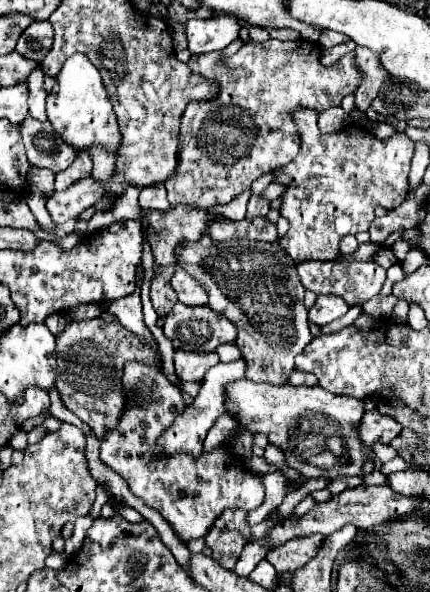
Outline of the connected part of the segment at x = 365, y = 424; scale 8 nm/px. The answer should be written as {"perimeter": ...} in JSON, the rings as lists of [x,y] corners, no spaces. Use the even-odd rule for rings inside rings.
{"perimeter":[[[372,410],[372,412],[364,414],[360,428],[358,428],[358,434],[360,434],[362,442],[372,444],[378,438],[382,442],[390,442],[400,434],[400,430],[402,430],[402,426],[394,418],[380,414],[378,410]]]}

